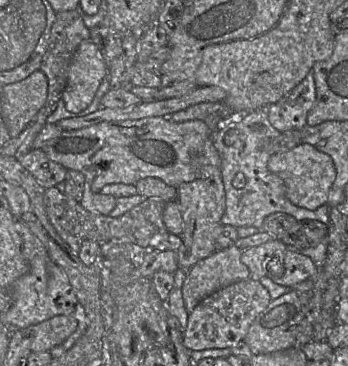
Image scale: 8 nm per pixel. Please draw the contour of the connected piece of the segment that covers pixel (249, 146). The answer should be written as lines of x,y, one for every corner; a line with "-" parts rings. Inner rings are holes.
269,106
244,113
240,121
225,121
213,133
212,139
221,157
221,175
226,195
226,209
221,224
259,229
262,228
265,218
276,212
287,213
300,222
318,220
329,224
328,205
322,205
315,210
294,205
286,197
282,179
268,169
268,161
273,154
271,140
279,135
280,132
269,121
-
238,173
245,177
245,185
241,189
232,184

